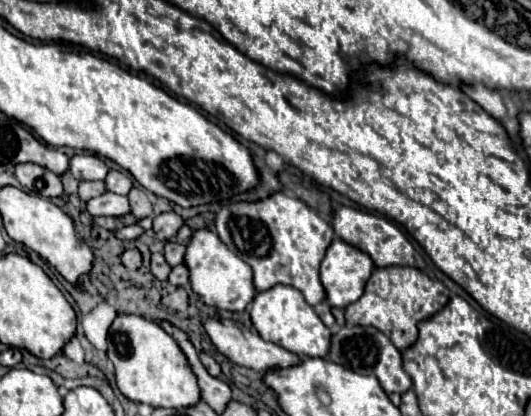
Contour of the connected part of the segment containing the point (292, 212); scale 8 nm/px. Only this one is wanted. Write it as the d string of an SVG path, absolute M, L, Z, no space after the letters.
M278 192L256 204L230 204L216 214L214 224L220 240L252 266L258 292L270 290L276 284L286 284L300 290L310 306L326 300L326 290L320 282L318 270L330 242L334 240L334 228L300 198Z

